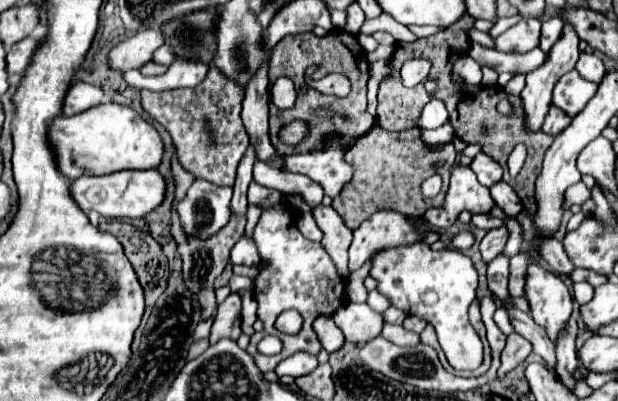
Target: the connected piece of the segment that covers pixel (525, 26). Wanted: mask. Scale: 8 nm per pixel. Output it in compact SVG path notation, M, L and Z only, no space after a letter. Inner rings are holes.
M523 18L517 26L503 32L495 46L501 52L527 52L539 46L539 34L541 34L541 22L537 18Z

